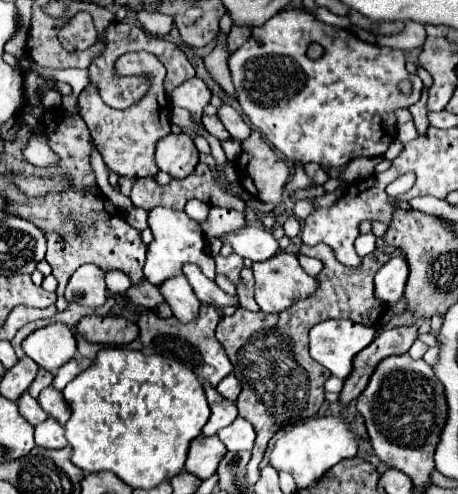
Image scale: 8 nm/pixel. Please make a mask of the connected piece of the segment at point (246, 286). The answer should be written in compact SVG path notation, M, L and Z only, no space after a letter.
M242 268L240 276L242 276L242 286L237 286L236 288L240 306L246 308L246 310L256 312L258 304L254 300L254 276L252 276L252 270L250 268Z

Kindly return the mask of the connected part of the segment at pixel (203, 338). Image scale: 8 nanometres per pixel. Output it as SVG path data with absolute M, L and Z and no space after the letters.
M202 304L198 316L188 324L178 322L178 318L174 318L174 316L164 320L164 318L156 316L152 310L142 310L136 316L136 324L140 328L140 342L144 348L150 348L154 354L166 356L170 360L176 360L176 362L188 366L194 374L202 376L202 380L210 382L212 386L218 386L218 382L232 372L230 360L228 360L222 344L214 336L218 322L220 322L220 314L210 304Z

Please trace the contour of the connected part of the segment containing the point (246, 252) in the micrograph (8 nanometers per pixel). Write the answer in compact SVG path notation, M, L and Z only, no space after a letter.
M250 224L244 228L238 228L234 232L222 234L220 240L228 242L236 254L240 254L242 258L250 258L252 262L268 260L270 256L274 256L280 250L272 232L258 228L258 226L250 226Z

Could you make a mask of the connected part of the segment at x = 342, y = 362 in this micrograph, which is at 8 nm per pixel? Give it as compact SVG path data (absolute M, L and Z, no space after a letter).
M324 320L310 330L310 356L336 378L346 380L354 356L374 340L376 330L350 320Z

